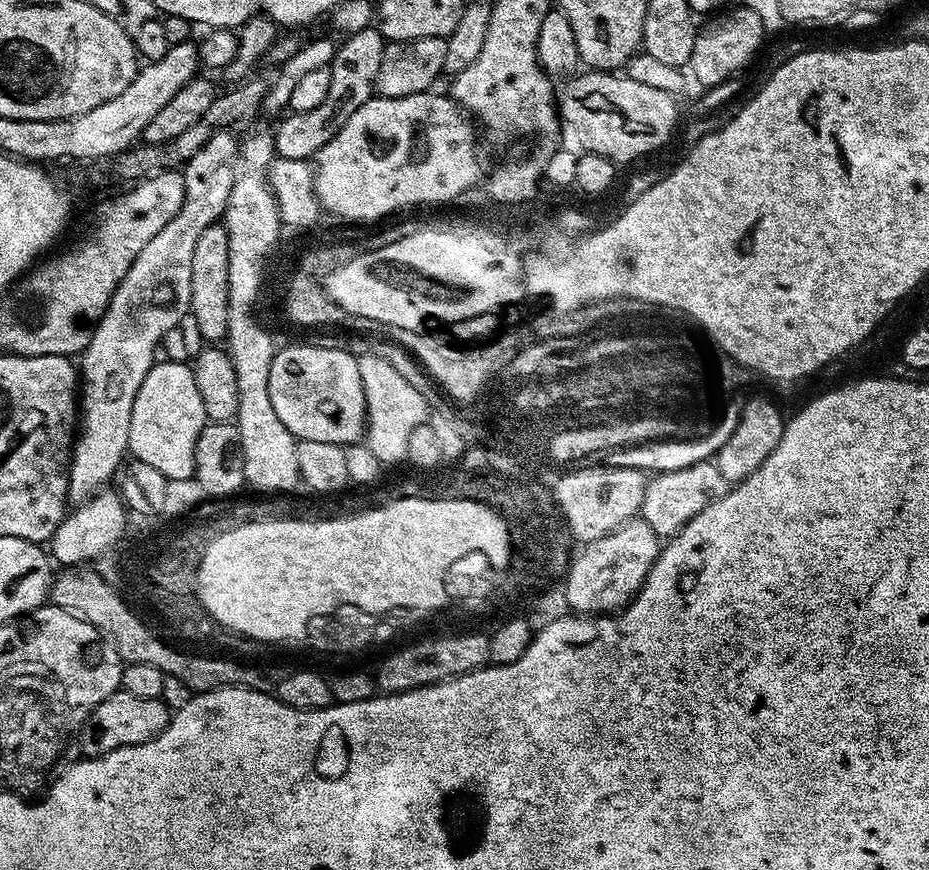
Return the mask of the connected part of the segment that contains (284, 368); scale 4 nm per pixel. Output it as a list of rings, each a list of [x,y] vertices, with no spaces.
[[[319,342],[281,347],[268,367],[268,389],[274,411],[278,418],[282,418],[282,426],[286,426],[286,430],[290,430],[297,441],[330,442],[347,446],[359,444],[365,439],[367,400],[360,381],[359,362],[352,353],[337,347],[327,348]]]

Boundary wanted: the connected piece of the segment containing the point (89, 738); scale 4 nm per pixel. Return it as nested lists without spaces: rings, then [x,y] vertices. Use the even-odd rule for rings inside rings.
[[[123,690],[110,694],[106,702],[102,702],[88,716],[84,728],[80,732],[80,750],[85,757],[105,756],[119,748],[138,746],[142,742],[150,742],[166,730],[170,719],[170,710],[163,699],[138,698]]]

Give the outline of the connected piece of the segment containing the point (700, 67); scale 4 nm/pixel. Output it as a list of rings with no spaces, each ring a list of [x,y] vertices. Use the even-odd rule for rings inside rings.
[[[737,6],[737,8],[733,10],[733,12],[728,13],[727,12],[728,11],[725,11],[723,14],[720,14],[720,15],[725,14],[725,16],[717,15],[715,18],[712,18],[712,19],[717,18],[717,20],[710,21],[709,24],[705,26],[705,28],[703,25],[703,27],[701,27],[696,34],[696,41],[694,42],[694,50],[692,51],[692,59],[690,61],[690,72],[692,68],[693,74],[696,75],[697,82],[700,84],[704,84],[703,86],[713,86],[723,84],[724,81],[731,81],[734,77],[732,75],[734,75],[735,72],[739,70],[739,68],[744,68],[747,66],[748,63],[751,62],[752,55],[754,55],[755,52],[759,50],[760,43],[762,43],[763,40],[766,39],[766,33],[764,27],[762,26],[762,18],[758,18],[758,14],[754,14],[754,10],[750,10],[749,8],[745,8],[743,6]]]

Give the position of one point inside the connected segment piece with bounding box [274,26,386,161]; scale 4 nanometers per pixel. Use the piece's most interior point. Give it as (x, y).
(354, 67)

